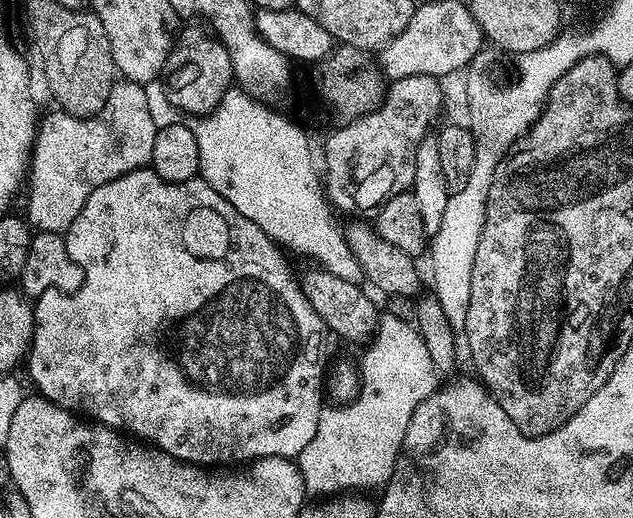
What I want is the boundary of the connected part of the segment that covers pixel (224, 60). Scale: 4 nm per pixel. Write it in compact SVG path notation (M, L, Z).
M184 26L180 27L165 62L163 85L171 104L182 115L210 114L234 85L231 56L216 33L201 26Z

